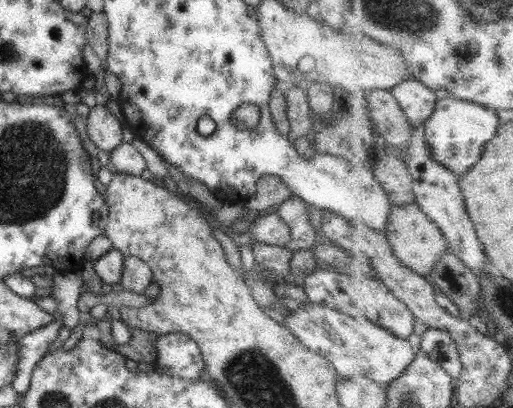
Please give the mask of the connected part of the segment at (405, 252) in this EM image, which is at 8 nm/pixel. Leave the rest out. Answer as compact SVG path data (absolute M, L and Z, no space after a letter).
M393 204L387 229L388 242L400 262L423 277L430 278L436 265L444 255L448 255L450 245L439 224L435 222L418 204Z

